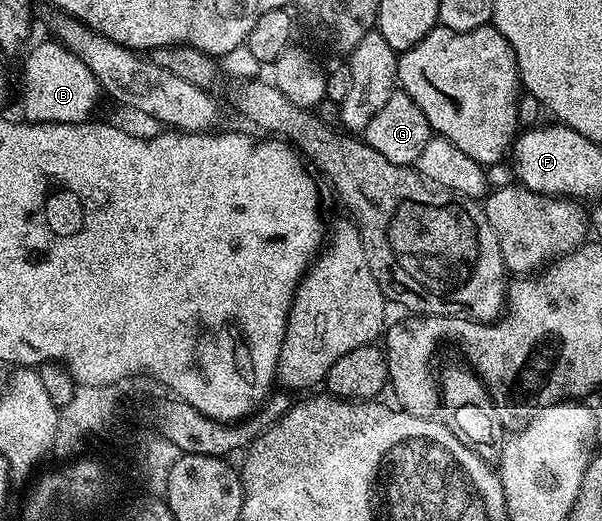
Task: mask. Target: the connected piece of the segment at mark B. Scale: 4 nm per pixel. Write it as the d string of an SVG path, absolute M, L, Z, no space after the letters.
M48 38L44 44L39 44L27 56L23 64L23 112L28 121L33 124L81 124L92 119L91 111L99 104L101 89L93 70L77 58L61 42Z

